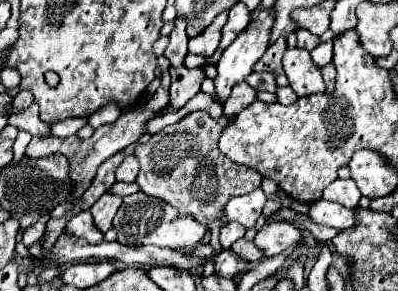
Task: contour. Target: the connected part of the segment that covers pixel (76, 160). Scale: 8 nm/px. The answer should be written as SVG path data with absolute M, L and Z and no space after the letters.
M169 69L162 70L162 83L160 87L156 89L156 93L152 95L152 99L146 103L146 107L136 107L134 111L126 113L126 115L120 115L114 125L102 125L94 131L94 135L90 139L78 139L76 135L72 137L66 137L66 139L60 139L60 137L34 137L28 147L26 147L26 157L48 157L48 155L54 155L54 153L62 153L70 159L72 163L72 179L76 179L76 187L80 187L80 191L76 191L76 195L72 195L72 199L80 197L82 191L90 185L90 181L94 179L96 175L96 169L102 161L106 161L108 157L112 157L114 153L122 151L124 147L136 143L136 139L140 139L140 135L144 133L144 123L150 121L154 117L154 113L158 113L160 109L164 109L168 105L168 89L170 89L171 76Z

